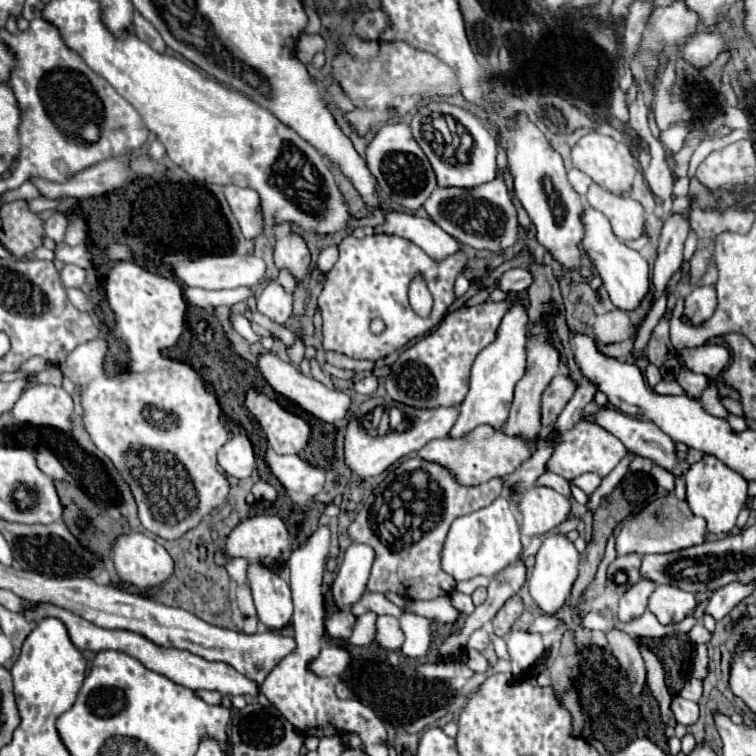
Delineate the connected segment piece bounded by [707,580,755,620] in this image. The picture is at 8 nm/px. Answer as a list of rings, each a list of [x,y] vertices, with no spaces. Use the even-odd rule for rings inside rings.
[[[755,580],[743,584],[743,582],[731,582],[731,584],[725,584],[721,588],[717,588],[713,592],[713,596],[709,598],[709,604],[707,604],[707,612],[715,618],[715,620],[721,620],[723,616],[727,616],[743,598],[747,598],[751,592],[755,590]]]

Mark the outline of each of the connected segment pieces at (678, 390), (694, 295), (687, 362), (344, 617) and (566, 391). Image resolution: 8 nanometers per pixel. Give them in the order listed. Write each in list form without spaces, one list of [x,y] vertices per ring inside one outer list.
[[[663,380],[655,386],[655,394],[661,394],[661,396],[677,396],[677,394],[683,394],[683,388],[677,384],[677,382],[669,382],[669,380]]]
[[[701,284],[697,286],[687,298],[685,298],[685,316],[689,316],[689,320],[693,324],[701,324],[707,318],[713,316],[717,308],[717,294],[715,294],[715,286],[711,284]]]
[[[699,346],[699,348],[683,348],[677,358],[681,364],[693,372],[705,376],[717,376],[729,364],[729,350],[725,346]]]
[[[337,612],[337,614],[327,614],[325,618],[325,630],[329,636],[337,640],[347,640],[351,636],[355,624],[355,616],[351,612]]]
[[[559,372],[553,378],[553,382],[549,384],[549,388],[545,390],[543,400],[541,400],[541,408],[543,408],[543,412],[541,412],[541,424],[543,424],[543,428],[547,428],[547,424],[555,424],[557,416],[561,414],[561,410],[565,408],[565,404],[575,394],[575,388],[577,388],[577,384],[565,372]]]

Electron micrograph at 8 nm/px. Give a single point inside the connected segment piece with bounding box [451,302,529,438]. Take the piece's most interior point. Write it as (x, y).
(499, 366)

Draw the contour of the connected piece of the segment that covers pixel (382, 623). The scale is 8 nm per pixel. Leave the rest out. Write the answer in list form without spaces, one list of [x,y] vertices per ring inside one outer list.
[[[379,616],[377,618],[377,636],[375,636],[375,640],[385,650],[399,650],[403,636],[401,636],[401,628],[399,628],[395,616]]]

